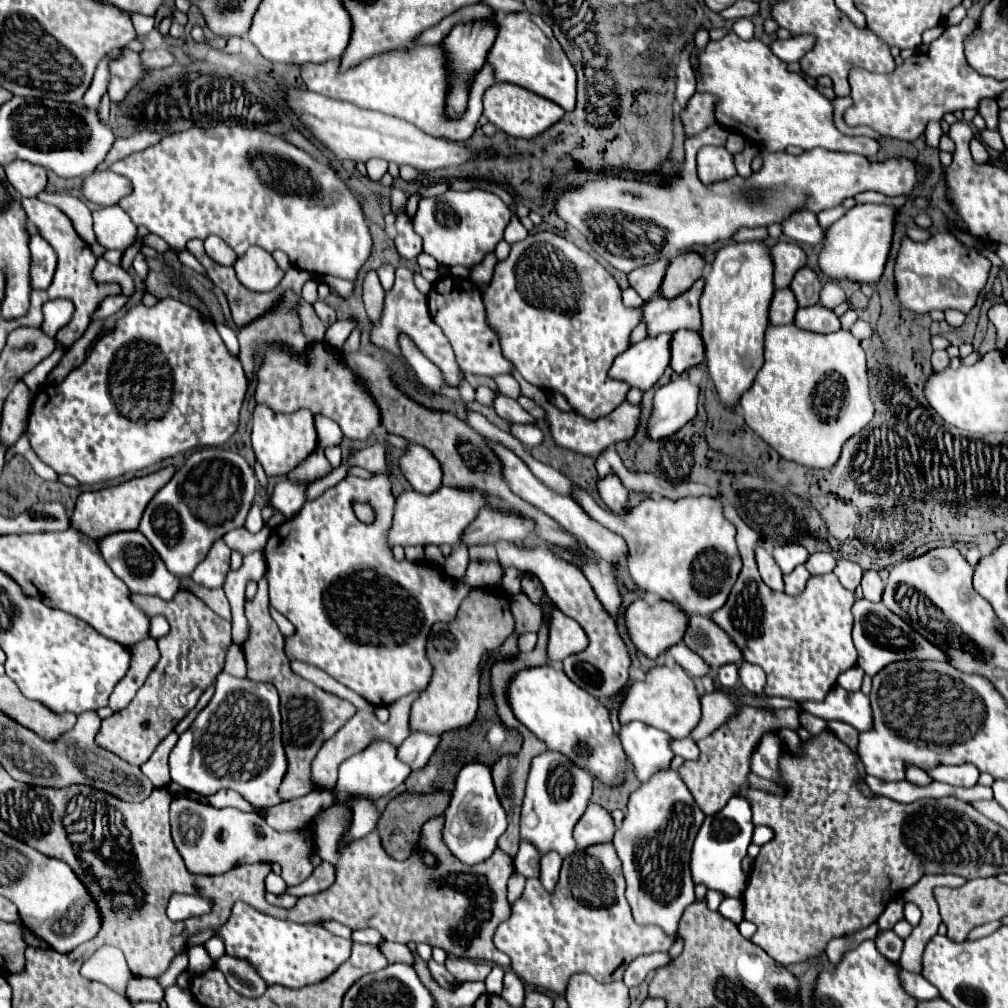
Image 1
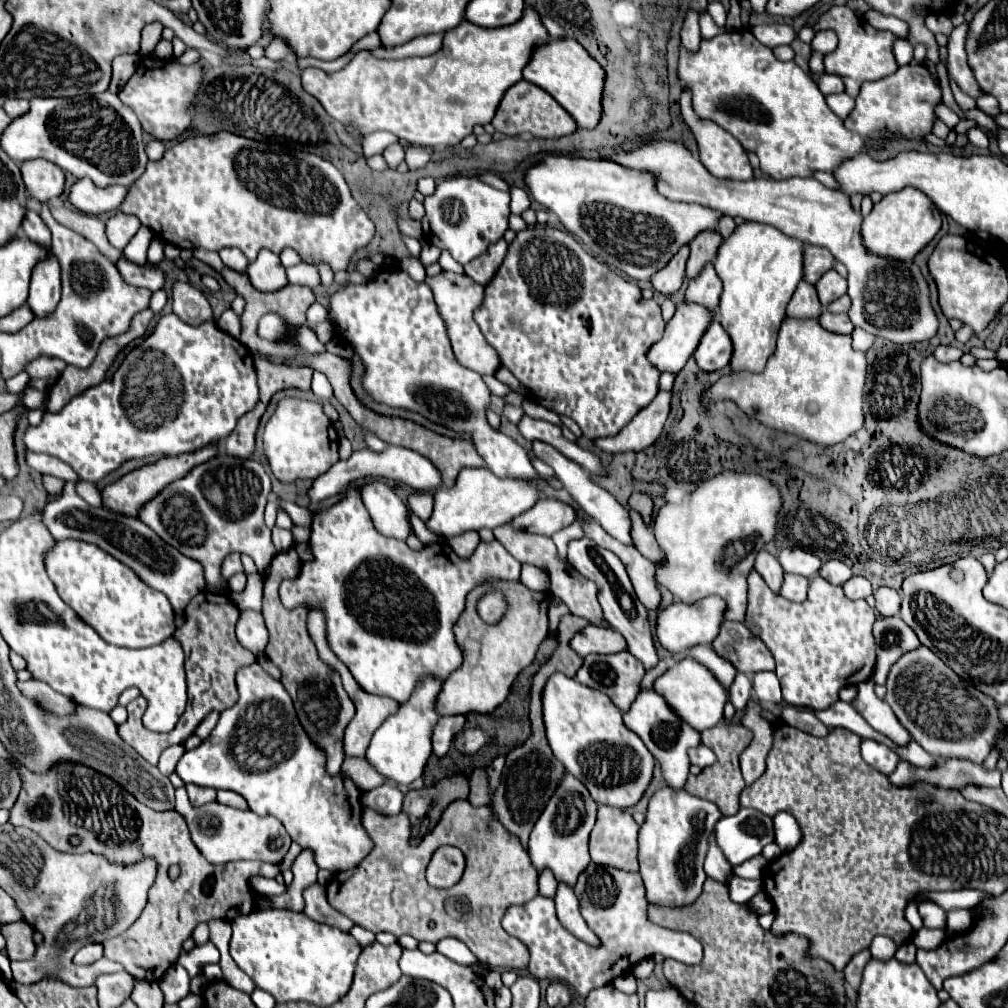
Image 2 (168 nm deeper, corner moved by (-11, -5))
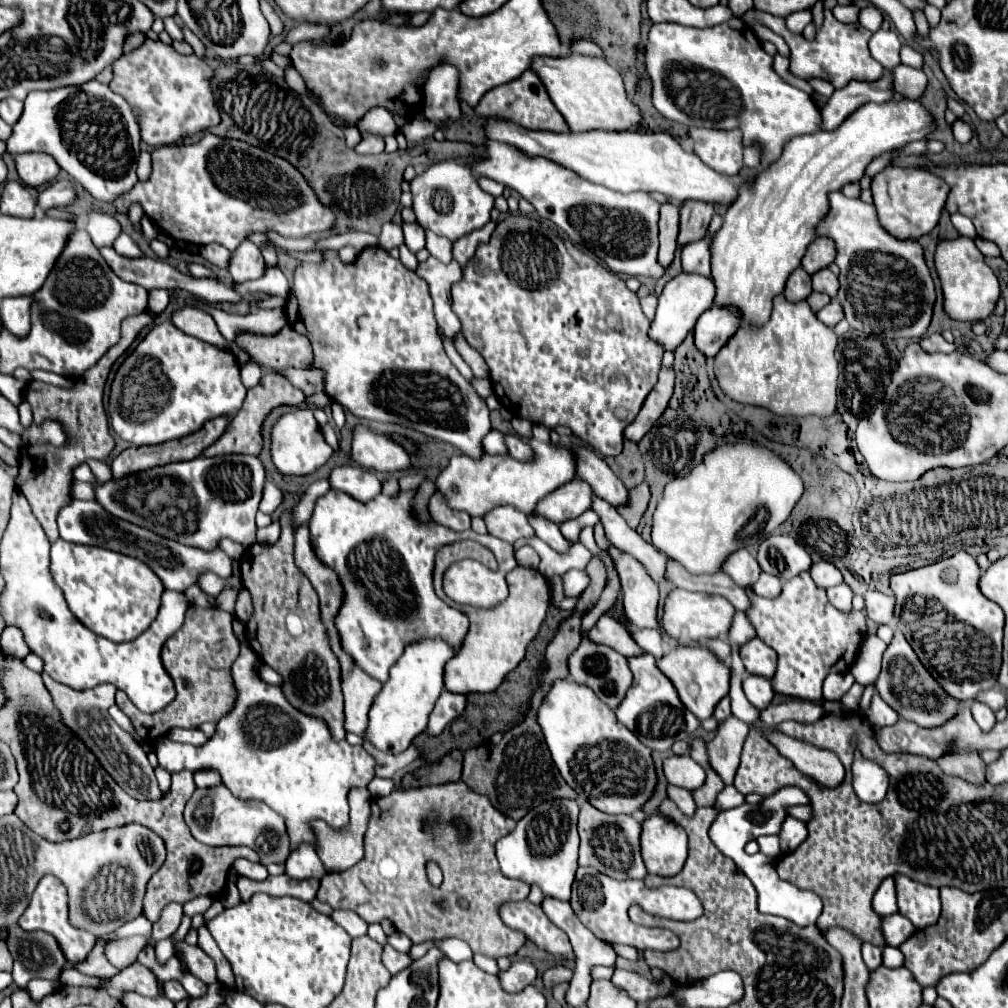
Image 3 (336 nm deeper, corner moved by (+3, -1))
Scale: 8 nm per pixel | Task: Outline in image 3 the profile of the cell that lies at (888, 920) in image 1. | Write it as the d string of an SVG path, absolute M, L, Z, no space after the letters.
M865 942L863 944L863 962L869 970L875 970L877 966L881 966L881 948Z

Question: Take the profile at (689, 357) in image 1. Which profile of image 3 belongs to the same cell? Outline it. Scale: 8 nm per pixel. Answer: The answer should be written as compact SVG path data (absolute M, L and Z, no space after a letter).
M711 306L695 324L695 346L705 356L717 356L721 346L737 332L741 310L737 306Z

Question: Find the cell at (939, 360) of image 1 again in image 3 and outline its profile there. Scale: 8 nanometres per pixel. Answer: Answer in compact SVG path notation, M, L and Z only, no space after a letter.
M931 334L919 340L919 344L927 350L927 352L953 352L955 344L949 344L941 334Z

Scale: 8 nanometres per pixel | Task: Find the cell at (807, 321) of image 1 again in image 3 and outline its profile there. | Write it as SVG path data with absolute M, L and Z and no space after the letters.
M831 300L829 306L825 306L821 312L817 312L817 318L829 328L833 328L839 320L843 320L843 316L845 314L843 314L843 308L841 308L839 300Z

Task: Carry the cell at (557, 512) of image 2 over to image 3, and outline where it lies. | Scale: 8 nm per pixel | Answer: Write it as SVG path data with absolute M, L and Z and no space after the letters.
M573 480L561 490L555 490L541 506L537 506L537 514L545 514L545 518L561 524L565 520L577 518L585 510L591 510L593 504L593 488L583 480Z

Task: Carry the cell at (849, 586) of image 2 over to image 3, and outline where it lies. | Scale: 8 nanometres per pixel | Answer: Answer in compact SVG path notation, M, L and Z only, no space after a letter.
M841 584L841 586L833 586L827 590L827 596L829 596L829 602L843 614L849 614L853 610L851 606L851 598L853 598L853 592L847 584Z

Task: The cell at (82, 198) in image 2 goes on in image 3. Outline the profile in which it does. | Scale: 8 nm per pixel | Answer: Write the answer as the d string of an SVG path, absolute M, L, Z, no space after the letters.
M61 180L61 182L55 182L51 186L47 186L35 200L35 204L47 212L49 208L59 208L59 206L65 206L65 204L71 204L75 200L75 190L73 190L73 184L67 182L67 180Z

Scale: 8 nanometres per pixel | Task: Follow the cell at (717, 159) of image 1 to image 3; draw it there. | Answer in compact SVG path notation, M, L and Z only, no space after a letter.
M689 128L695 154L713 170L725 176L737 176L743 168L743 134L741 130L707 130Z

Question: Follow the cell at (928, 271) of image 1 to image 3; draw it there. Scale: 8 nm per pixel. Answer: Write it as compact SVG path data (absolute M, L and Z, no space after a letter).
M961 236L957 240L939 242L937 252L935 252L935 266L937 266L939 280L941 280L943 296L945 296L945 312L953 320L981 322L993 312L1001 296L999 280L993 274L993 270L985 264L985 256L977 250L971 238Z

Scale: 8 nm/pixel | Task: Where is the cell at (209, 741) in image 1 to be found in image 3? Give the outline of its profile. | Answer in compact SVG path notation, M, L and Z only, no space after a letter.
M243 642L241 654L233 664L233 678L239 692L237 704L231 710L231 714L227 714L217 724L215 736L205 746L197 748L191 744L177 744L167 736L161 736L153 742L153 748L159 764L171 774L177 770L191 770L191 772L203 768L217 770L225 786L229 786L229 790L237 794L237 798L261 800L277 814L287 818L291 848L297 848L301 842L311 842L315 846L315 836L313 830L309 828L309 822L321 818L333 828L345 826L345 822L349 822L347 794L351 788L365 788L373 780L375 760L371 754L365 752L363 746L351 746L347 740L335 740L323 718L307 716L301 710L293 708L285 698L285 694L281 694L279 686L271 686L263 682L259 676L255 676L253 672L255 662L257 662L257 654L251 650L247 642Z

